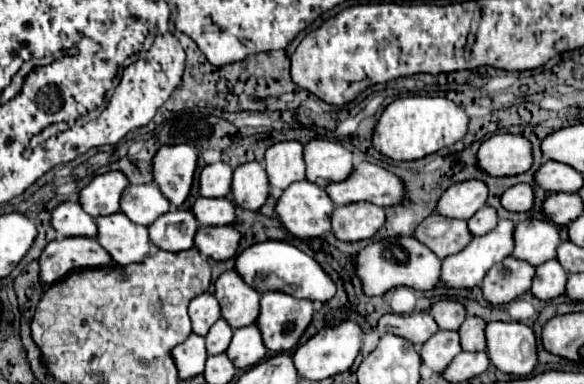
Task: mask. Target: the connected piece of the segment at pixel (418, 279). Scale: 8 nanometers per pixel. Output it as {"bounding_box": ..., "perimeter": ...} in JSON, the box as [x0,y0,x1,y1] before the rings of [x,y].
{"bounding_box":[357,238,441,296],"perimeter":[[[387,238],[383,242],[369,244],[359,252],[357,276],[361,278],[367,296],[379,296],[397,286],[433,290],[441,282],[441,258],[437,258],[417,238]]]}

